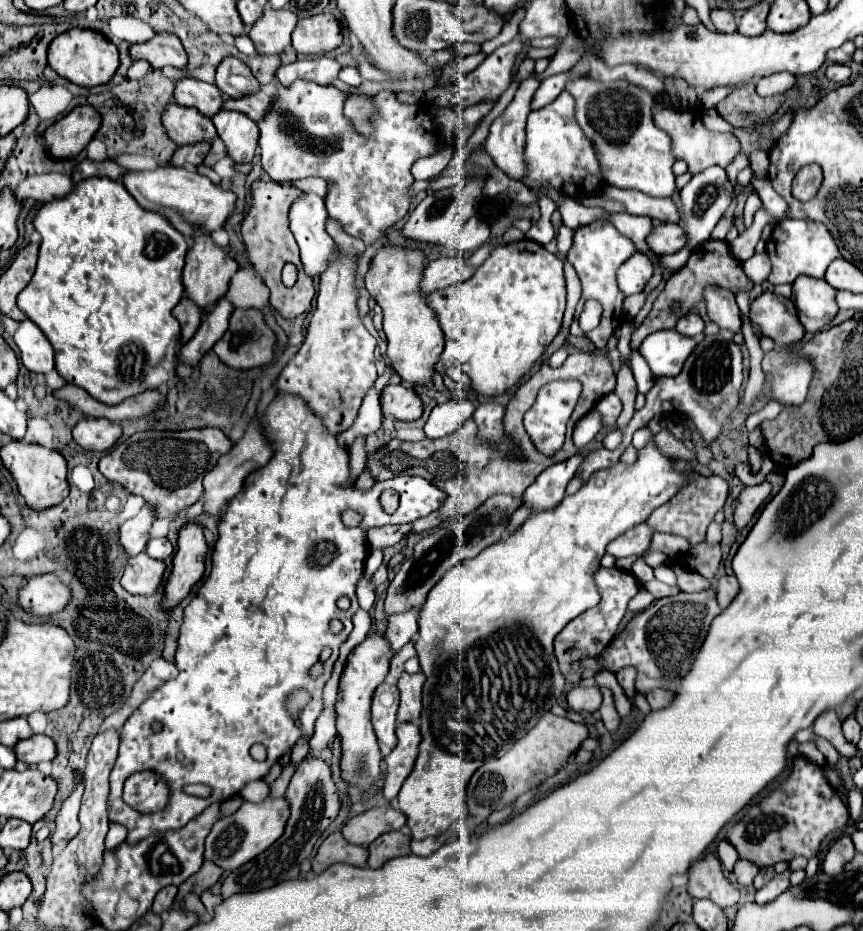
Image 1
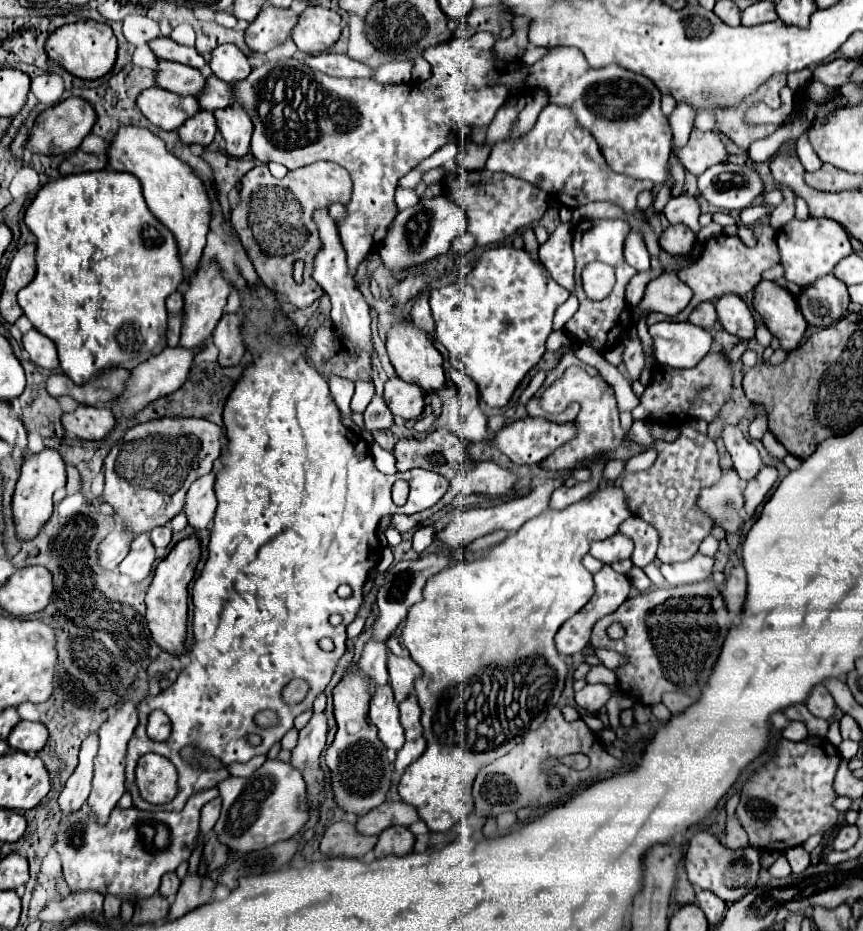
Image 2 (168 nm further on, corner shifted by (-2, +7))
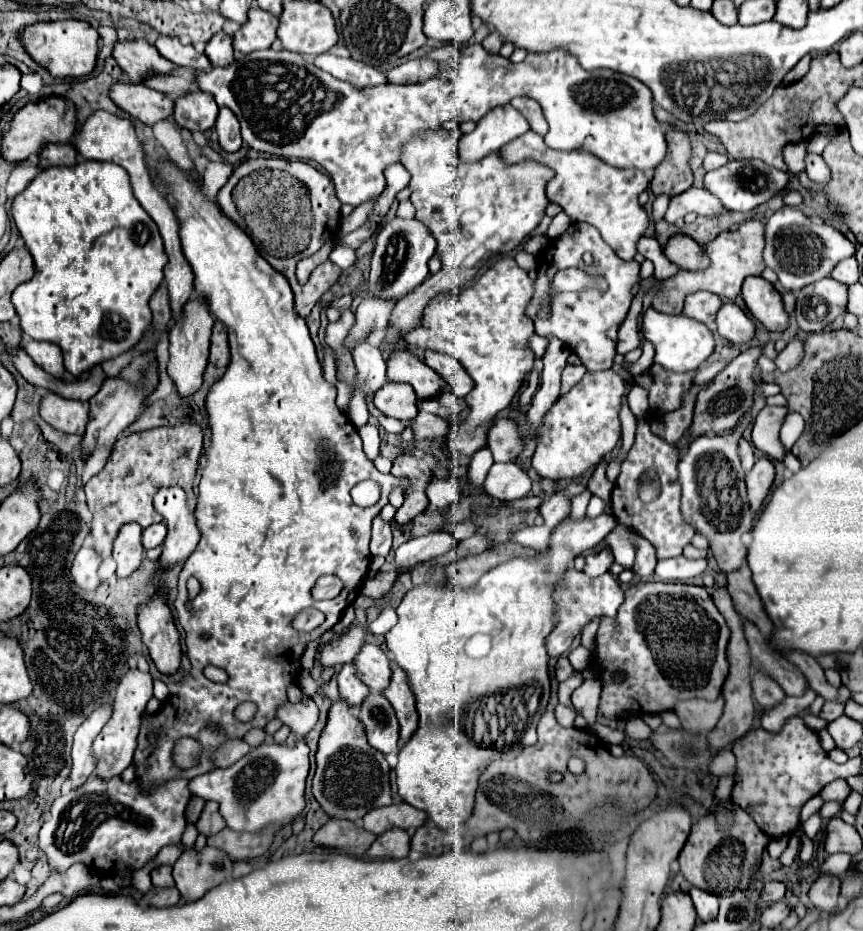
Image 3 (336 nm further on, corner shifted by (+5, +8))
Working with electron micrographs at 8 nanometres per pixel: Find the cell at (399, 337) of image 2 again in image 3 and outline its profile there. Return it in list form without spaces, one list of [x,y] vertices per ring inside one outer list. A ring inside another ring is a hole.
[[[408,350],[392,352],[388,358],[388,378],[392,382],[406,382],[414,388],[420,400],[436,398],[446,382],[416,354]]]

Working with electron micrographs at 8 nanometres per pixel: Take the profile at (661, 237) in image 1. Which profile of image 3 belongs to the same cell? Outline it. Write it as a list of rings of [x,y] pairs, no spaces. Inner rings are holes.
[[[674,234],[664,246],[664,254],[670,262],[678,264],[684,270],[696,270],[708,266],[708,258],[702,246],[686,234]]]

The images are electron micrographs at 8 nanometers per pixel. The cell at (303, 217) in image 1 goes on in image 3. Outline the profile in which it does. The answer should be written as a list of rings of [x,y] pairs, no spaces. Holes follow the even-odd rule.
[[[358,340],[358,344],[352,348],[352,356],[358,368],[358,378],[362,380],[362,388],[366,396],[372,396],[386,384],[386,360],[382,352],[368,340]]]

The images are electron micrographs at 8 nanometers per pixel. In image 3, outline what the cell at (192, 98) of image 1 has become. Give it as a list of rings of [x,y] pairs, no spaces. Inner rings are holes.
[[[146,40],[116,42],[112,56],[120,64],[120,68],[130,76],[130,82],[136,82],[136,84],[146,80],[146,76],[170,74],[174,70],[174,64],[162,58],[158,50]]]

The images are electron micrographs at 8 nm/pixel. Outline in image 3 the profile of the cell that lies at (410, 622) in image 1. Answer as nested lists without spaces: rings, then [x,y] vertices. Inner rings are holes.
[[[354,662],[344,664],[340,674],[338,674],[338,688],[340,688],[340,698],[344,698],[350,706],[360,706],[362,700],[368,696],[370,688],[358,680],[354,672]]]

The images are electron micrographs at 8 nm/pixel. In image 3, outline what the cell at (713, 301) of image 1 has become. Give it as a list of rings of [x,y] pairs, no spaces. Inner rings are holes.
[[[734,302],[722,304],[716,324],[718,334],[739,348],[752,340],[756,330],[755,323]]]

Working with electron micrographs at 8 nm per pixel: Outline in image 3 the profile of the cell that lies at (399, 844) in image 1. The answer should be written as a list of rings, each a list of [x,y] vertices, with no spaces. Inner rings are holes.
[[[390,828],[376,836],[374,844],[368,848],[370,858],[406,858],[410,850],[410,836],[402,828]]]

